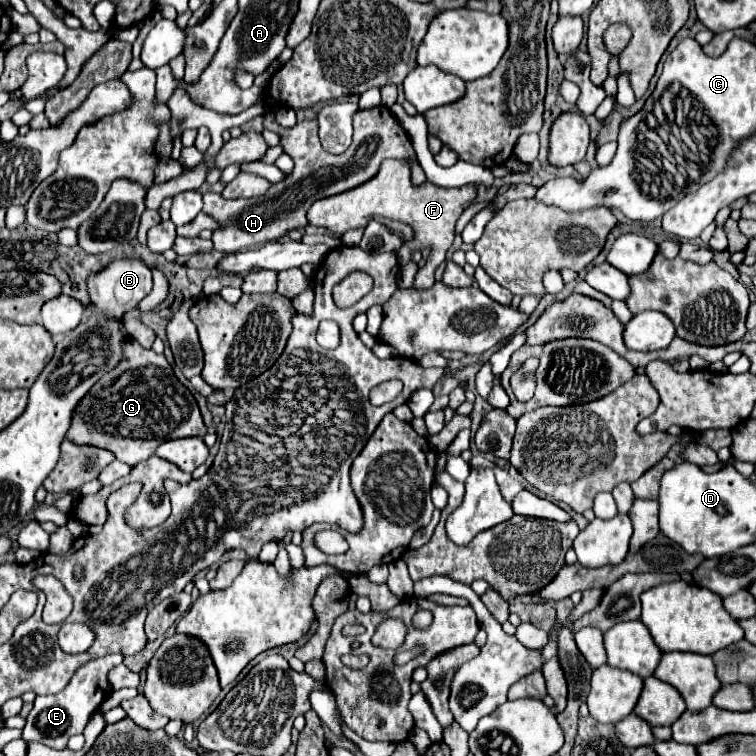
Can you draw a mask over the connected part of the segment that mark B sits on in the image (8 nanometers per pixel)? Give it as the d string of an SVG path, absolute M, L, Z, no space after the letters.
M127 258L127 260L111 262L103 272L91 276L87 280L87 286L89 286L89 296L93 302L91 312L105 314L107 318L113 318L113 320L121 320L125 312L133 310L151 292L153 280L151 280L151 270L141 260Z

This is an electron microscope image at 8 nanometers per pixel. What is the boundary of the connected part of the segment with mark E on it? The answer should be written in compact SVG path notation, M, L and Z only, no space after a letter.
M107 654L101 658L89 660L87 664L75 670L69 684L63 688L63 692L53 694L53 696L37 696L33 710L27 716L27 724L23 728L21 738L25 742L41 742L55 750L67 748L67 740L73 734L81 734L85 730L89 718L95 714L95 710L99 710L99 706L111 694L113 688L107 680L107 674L121 662L123 662L123 654Z

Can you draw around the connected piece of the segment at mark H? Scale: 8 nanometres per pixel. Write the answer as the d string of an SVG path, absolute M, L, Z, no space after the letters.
M385 106L369 108L369 110L357 110L353 116L353 142L347 148L347 152L335 156L323 150L317 136L317 122L305 120L295 124L293 128L283 128L277 124L273 110L267 110L263 114L263 126L265 130L271 130L279 134L283 150L293 158L295 168L293 172L279 184L273 184L267 194L259 198L239 198L239 200L225 200L221 194L203 194L203 212L211 214L215 220L223 224L221 230L213 232L213 246L219 252L239 252L247 248L257 248L259 244L273 242L287 234L289 230L299 230L307 226L307 210L309 206L319 200L333 194L339 194L347 190L349 186L357 186L361 182L367 182L373 178L379 170L381 160L385 158L411 158L411 180L413 184L421 184L425 180L425 174L419 164L415 164L415 152L409 140L409 134L393 120L391 112Z

